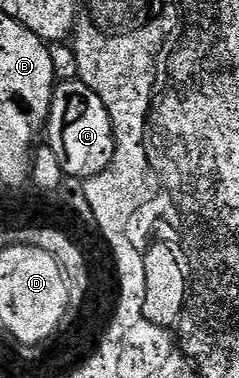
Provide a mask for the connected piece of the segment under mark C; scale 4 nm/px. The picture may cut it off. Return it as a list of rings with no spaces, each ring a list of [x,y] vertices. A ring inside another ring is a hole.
[[[79,80],[60,82],[52,99],[52,108],[55,117],[60,117],[58,151],[65,175],[69,179],[87,180],[110,170],[116,159],[116,130],[100,97]]]

